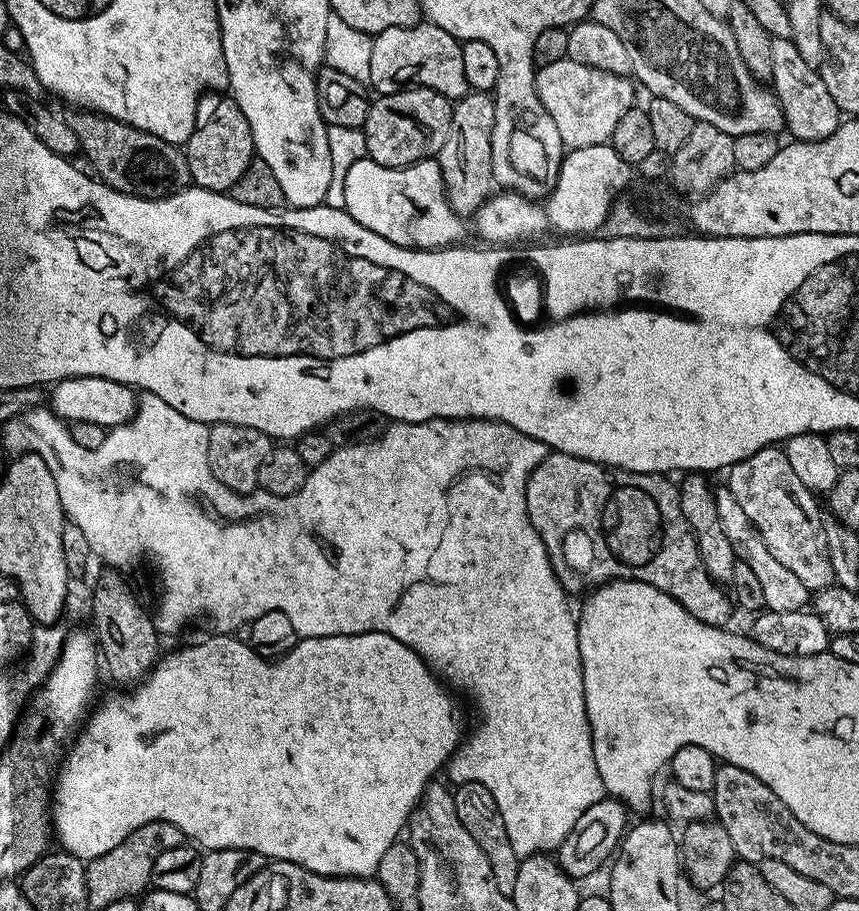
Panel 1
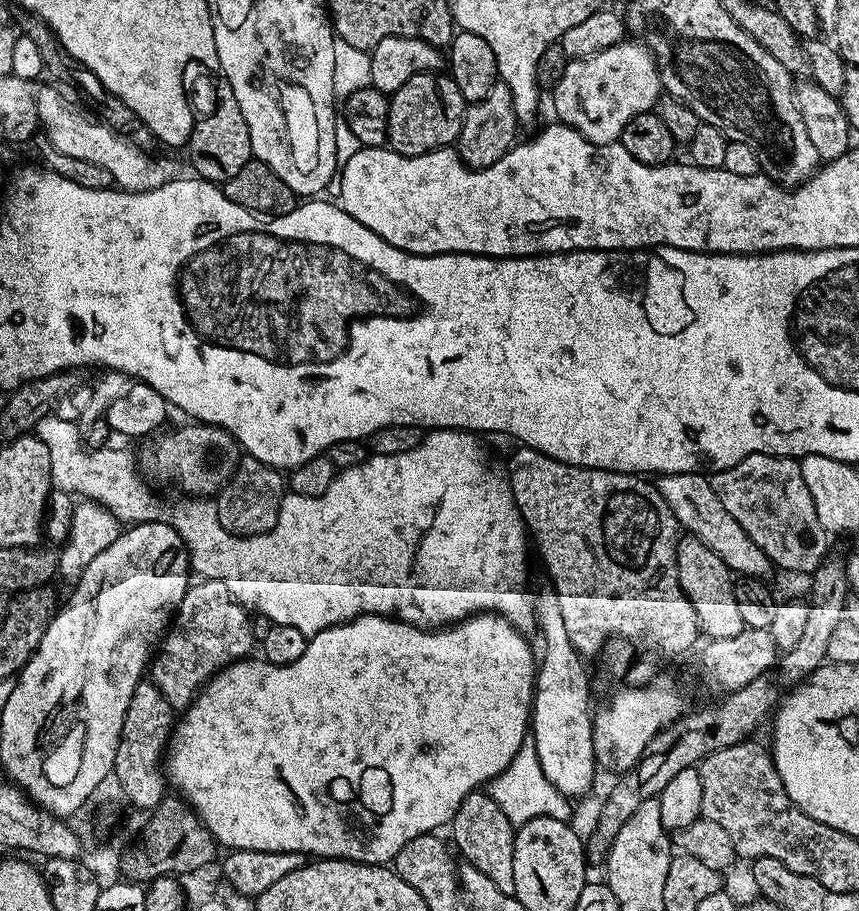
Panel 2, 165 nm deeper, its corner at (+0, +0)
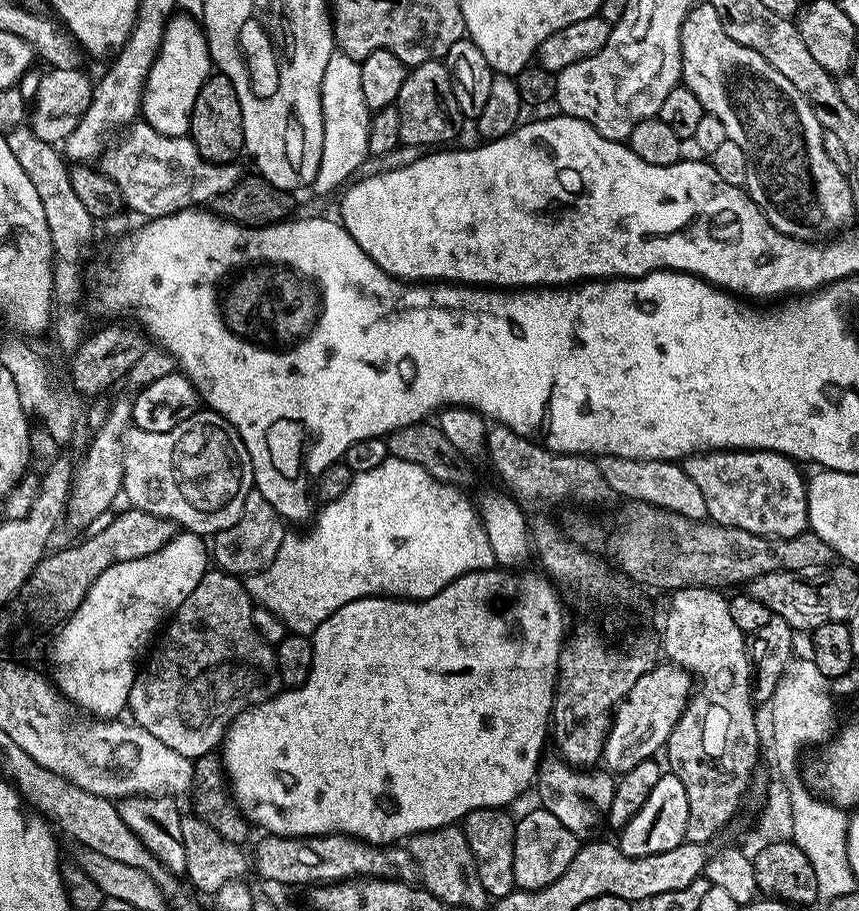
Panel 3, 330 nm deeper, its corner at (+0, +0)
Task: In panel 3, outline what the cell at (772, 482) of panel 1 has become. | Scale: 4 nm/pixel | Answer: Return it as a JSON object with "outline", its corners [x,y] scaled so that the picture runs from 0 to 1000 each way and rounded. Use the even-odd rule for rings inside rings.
{"outline":[[[839,494],[836,496],[814,496],[811,501],[800,502],[795,506],[794,513],[799,520],[813,532],[813,538],[817,538],[817,547],[822,551],[824,561],[823,570],[830,575],[841,577],[854,577],[859,582],[873,582],[873,586],[884,588],[905,588],[906,591],[924,591],[929,586],[942,583],[941,578],[941,537],[938,535],[937,524],[931,524],[931,518],[925,508],[919,505],[916,501],[908,501],[905,496],[886,496],[884,494]]]}

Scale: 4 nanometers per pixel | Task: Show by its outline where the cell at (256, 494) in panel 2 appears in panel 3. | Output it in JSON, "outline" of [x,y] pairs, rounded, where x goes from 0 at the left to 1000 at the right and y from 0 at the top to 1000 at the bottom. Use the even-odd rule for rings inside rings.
{"outline":[[[300,538],[291,540],[282,558],[277,573],[248,587],[244,593],[244,615],[257,628],[264,628],[267,632],[288,634],[297,632],[312,623],[324,608],[333,587],[332,572],[314,555]]]}

